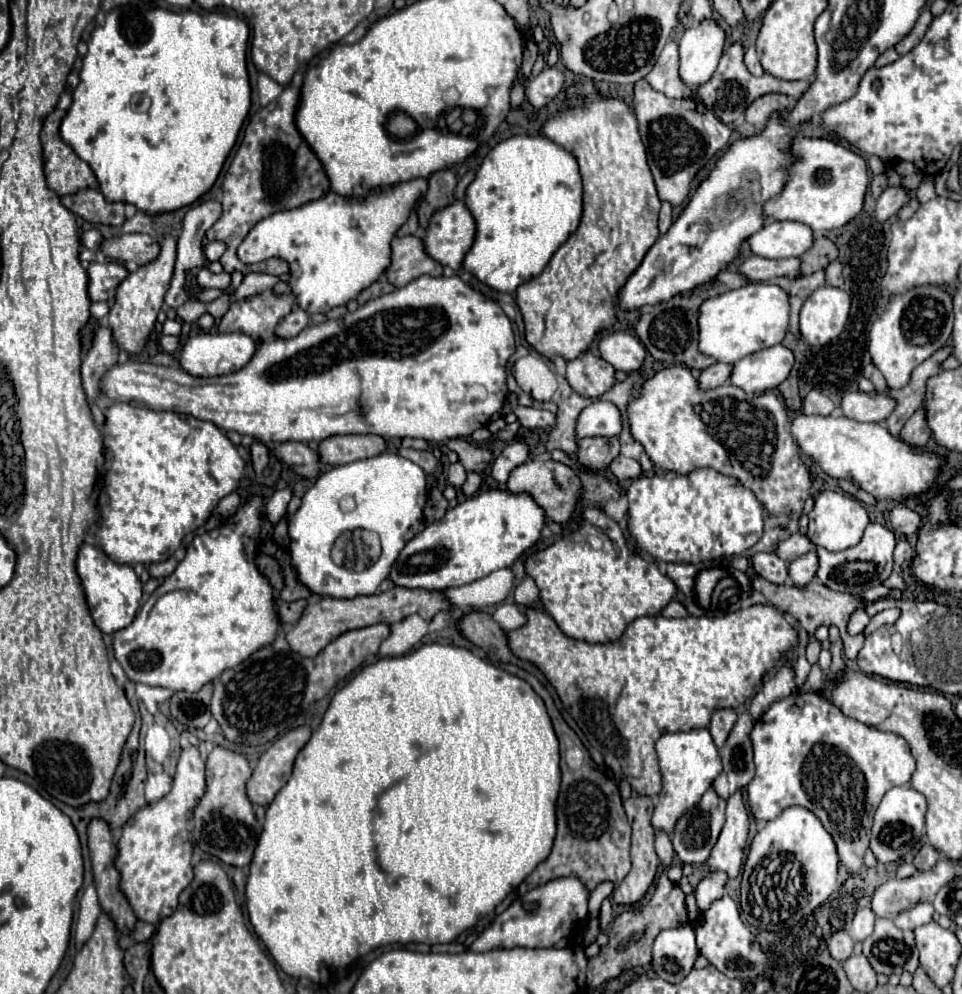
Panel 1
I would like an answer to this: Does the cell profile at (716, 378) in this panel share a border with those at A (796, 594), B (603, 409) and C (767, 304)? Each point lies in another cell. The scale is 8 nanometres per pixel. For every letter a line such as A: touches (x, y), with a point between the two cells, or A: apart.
A: apart
B: apart
C: touches (723, 363)

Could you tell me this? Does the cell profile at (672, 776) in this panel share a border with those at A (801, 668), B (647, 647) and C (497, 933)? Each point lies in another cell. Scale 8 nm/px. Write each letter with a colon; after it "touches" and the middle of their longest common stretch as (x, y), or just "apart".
A: apart
B: touches (657, 756)
C: apart

